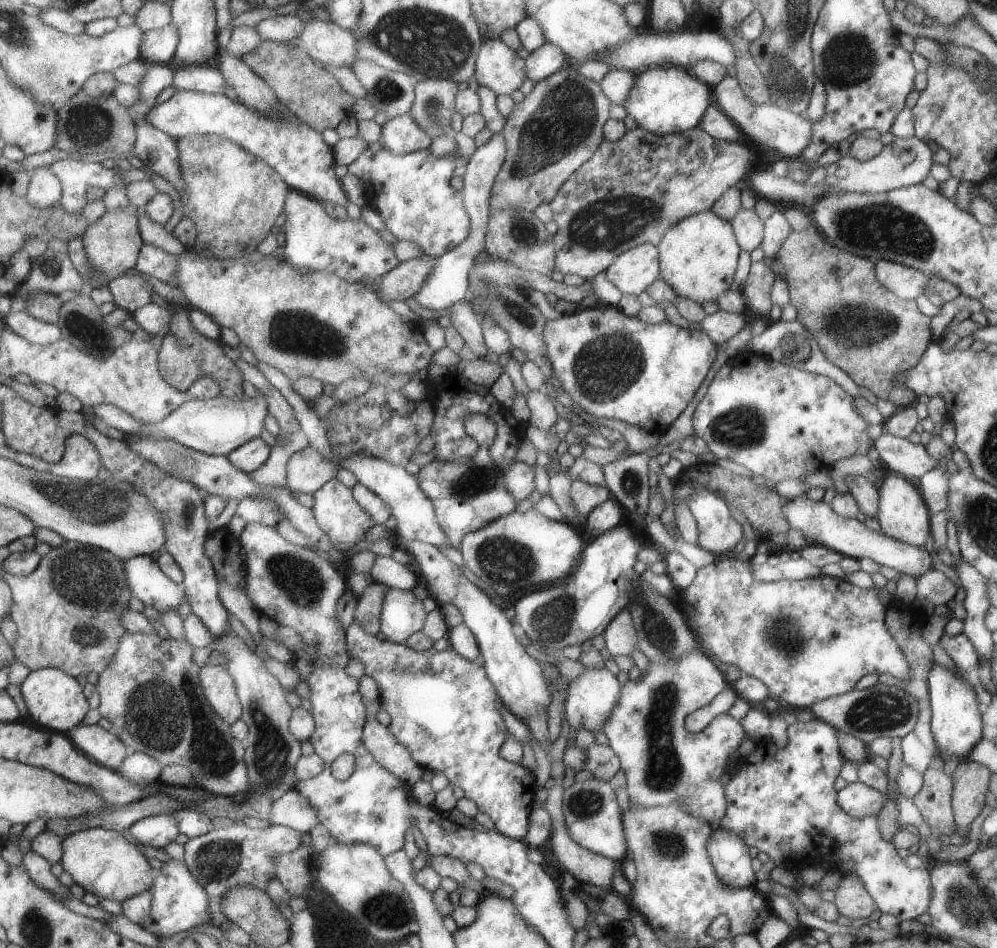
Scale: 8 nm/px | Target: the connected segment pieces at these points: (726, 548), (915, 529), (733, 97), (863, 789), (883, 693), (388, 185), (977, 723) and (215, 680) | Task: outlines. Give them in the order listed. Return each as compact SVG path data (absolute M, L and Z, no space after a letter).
M697 491L687 502L696 522L698 546L715 558L727 556L741 540L741 525L729 514L726 502L715 493Z
M893 472L887 473L878 490L876 520L879 523L880 532L885 536L914 547L924 548L925 538L929 534L931 512L916 487L904 476Z
M726 74L711 88L713 102L735 123L735 126L745 136L749 136L753 143L767 149L779 152L783 158L793 160L803 150L810 137L811 122L793 114L790 110L779 108L775 103L755 104L751 102L741 90L735 78Z
M859 780L847 783L836 791L837 804L845 814L854 819L862 819L869 815L876 816L887 800L887 794L881 794Z
M879 682L873 686L856 689L853 687L849 692L839 696L829 697L815 701L809 709L815 718L824 723L850 735L865 744L879 737L904 737L913 730L915 722L918 721L919 704L918 700L903 689L893 685L884 685Z
M386 148L373 154L367 149L361 158L349 166L350 174L368 185L368 205L383 221L385 230L397 241L415 243L423 254L438 257L455 248L468 234L470 218L466 213L462 192L449 184L456 164L454 157L436 157L425 151L394 155Z
M933 663L927 673L928 696L930 699L930 730L941 756L953 755L965 760L968 750L981 738L981 710L975 699L972 684L957 671Z
M206 664L200 668L204 693L217 714L231 726L242 718L243 704L232 674L223 665Z

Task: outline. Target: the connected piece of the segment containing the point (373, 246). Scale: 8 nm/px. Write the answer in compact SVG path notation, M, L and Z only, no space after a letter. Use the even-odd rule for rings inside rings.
M292 189L284 214L286 240L283 258L302 268L302 271L335 273L349 282L365 283L366 278L383 276L400 263L392 246L367 226L362 218L358 221L335 219L328 213L325 202L314 196Z

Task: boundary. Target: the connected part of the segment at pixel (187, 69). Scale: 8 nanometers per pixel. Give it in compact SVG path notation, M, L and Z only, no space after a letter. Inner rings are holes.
M185 65L174 68L174 87L177 90L201 91L212 95L225 95L229 81L221 69L209 65Z

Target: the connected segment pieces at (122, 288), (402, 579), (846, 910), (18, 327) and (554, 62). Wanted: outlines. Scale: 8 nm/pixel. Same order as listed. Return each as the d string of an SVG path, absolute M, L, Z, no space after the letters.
M127 273L112 280L109 284L116 306L126 308L132 314L153 302L153 286L147 278L139 274Z
M376 556L369 574L372 576L373 582L406 591L413 590L420 583L411 565L395 562L391 556Z
M842 875L837 889L834 890L833 904L837 907L841 916L847 918L867 918L871 912L875 912L876 904L869 896L863 883L855 875Z
M29 311L9 314L5 321L7 326L11 327L17 334L35 344L48 345L63 338L62 328L59 324L35 318L29 314Z
M543 43L524 58L524 73L532 82L537 82L568 62L564 52L553 43Z

